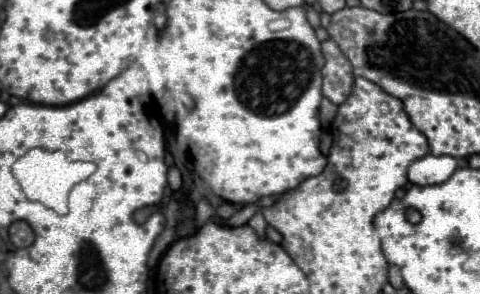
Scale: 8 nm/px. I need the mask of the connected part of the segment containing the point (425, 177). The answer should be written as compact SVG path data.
M424 156L416 160L408 168L408 180L416 186L426 186L426 184L442 184L446 182L456 170L456 158L450 156Z

